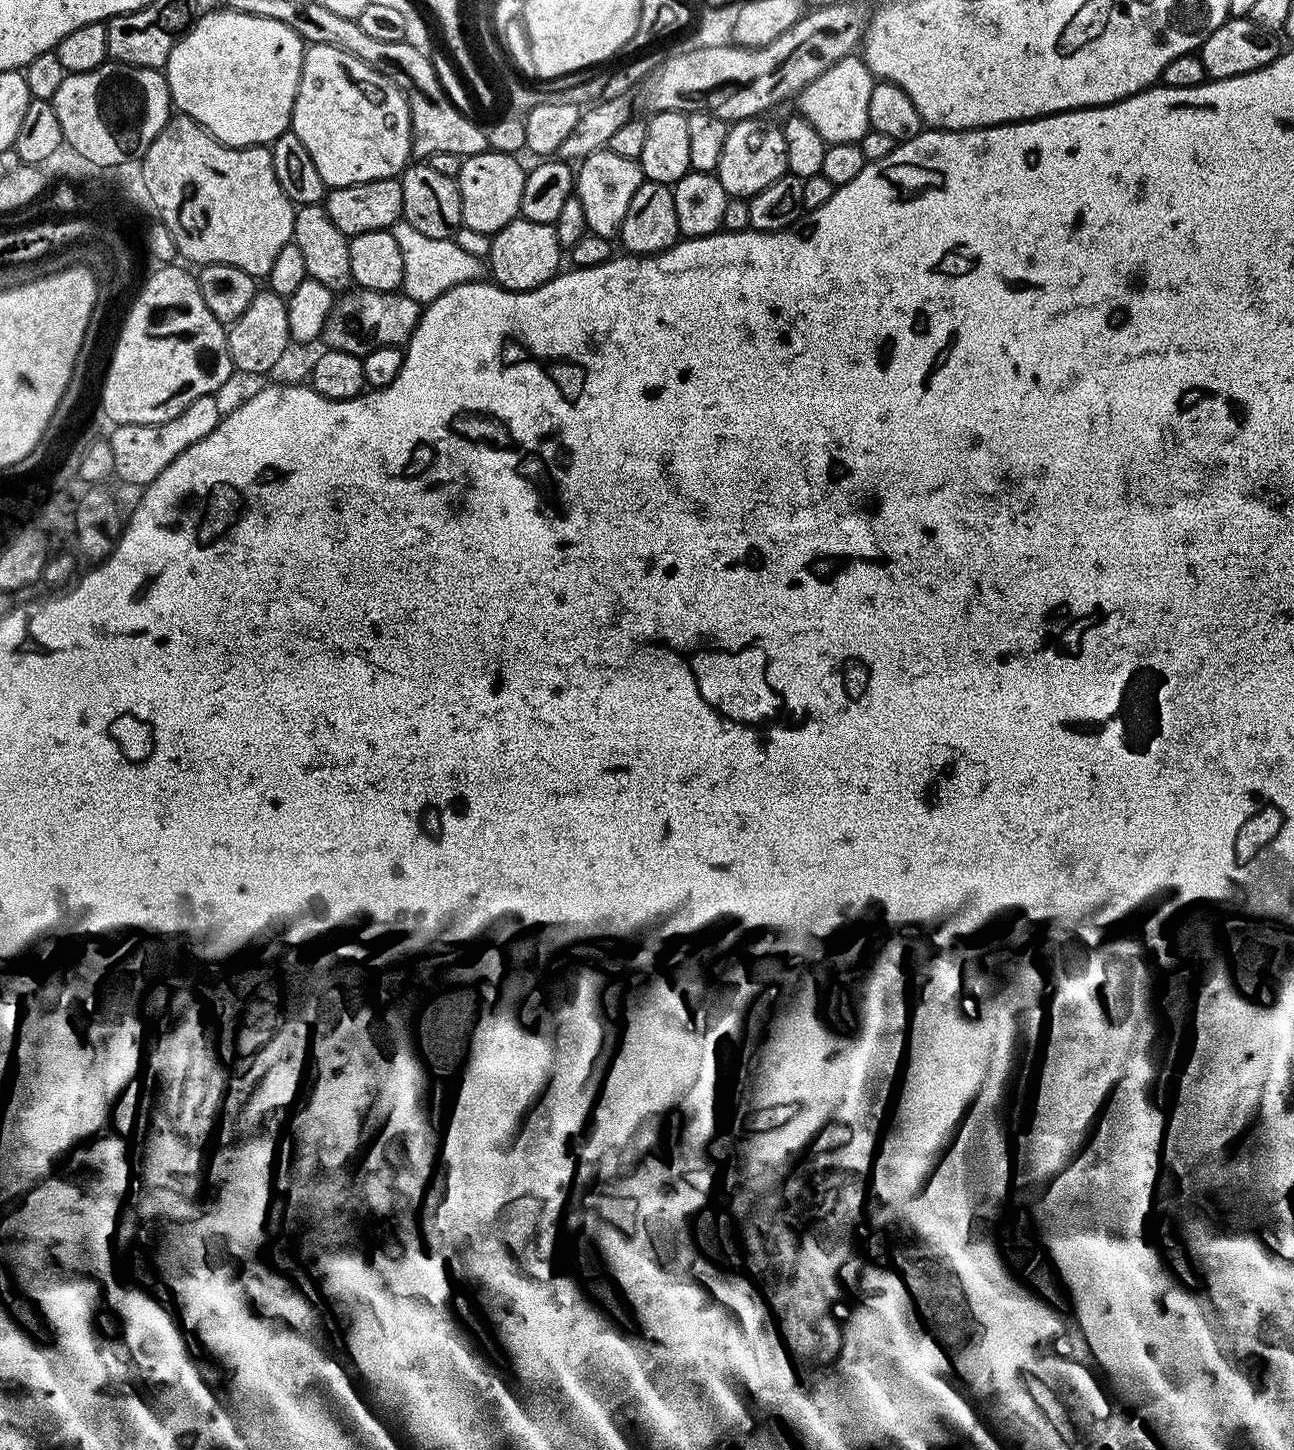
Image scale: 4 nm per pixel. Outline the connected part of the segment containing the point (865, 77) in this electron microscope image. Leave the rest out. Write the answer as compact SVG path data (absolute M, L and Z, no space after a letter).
M851 54L842 57L840 61L834 62L825 73L821 74L817 80L810 82L802 91L799 92L798 108L799 115L808 120L814 130L818 130L820 137L829 145L834 144L855 144L863 141L864 135L869 135L867 108L870 106L870 90L874 83L871 70L864 65L863 59L859 55Z

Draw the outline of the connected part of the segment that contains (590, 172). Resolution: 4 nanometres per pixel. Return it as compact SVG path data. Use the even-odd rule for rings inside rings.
M607 150L595 152L579 161L574 172L574 195L578 202L582 202L582 214L586 214L588 232L596 236L615 237L626 218L631 198L645 180L637 161L622 158Z

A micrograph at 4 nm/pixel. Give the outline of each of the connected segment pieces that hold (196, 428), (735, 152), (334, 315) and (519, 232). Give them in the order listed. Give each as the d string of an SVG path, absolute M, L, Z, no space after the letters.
M213 395L194 398L178 418L170 418L170 422L161 424L118 424L107 437L110 449L114 452L115 475L128 484L153 484L172 462L190 446L202 442L206 434L210 434L219 426L222 417L218 412Z
M768 118L738 120L729 127L726 146L722 146L722 158L718 158L718 166L714 173L729 198L756 196L788 172L783 127L779 123L771 124L766 119Z
M356 286L341 296L344 297L333 303L320 339L328 348L342 350L346 354L363 358L382 346L407 345L420 321L422 304L403 290L379 292Z
M517 218L502 226L502 230L491 237L486 268L492 271L491 279L507 292L532 292L553 280L561 271L560 255L562 249L555 224Z

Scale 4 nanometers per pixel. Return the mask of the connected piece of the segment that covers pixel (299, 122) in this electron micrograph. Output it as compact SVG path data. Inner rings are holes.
M325 44L305 47L290 130L301 139L325 187L331 189L397 177L402 174L413 153L412 119L408 113L408 102L398 85L384 73L354 58L354 54Z

